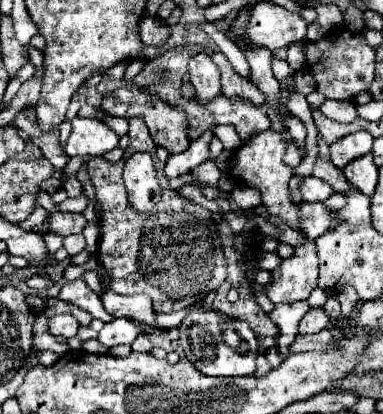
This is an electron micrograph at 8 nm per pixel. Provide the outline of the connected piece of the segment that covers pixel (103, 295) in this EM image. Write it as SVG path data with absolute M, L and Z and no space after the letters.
M107 272L101 274L99 278L99 298L105 306L105 310L109 314L113 314L115 318L119 316L125 316L125 318L131 318L131 320L141 320L149 326L155 326L153 322L153 304L149 300L149 296L121 296L121 294L115 294L111 284L109 284L109 276Z

